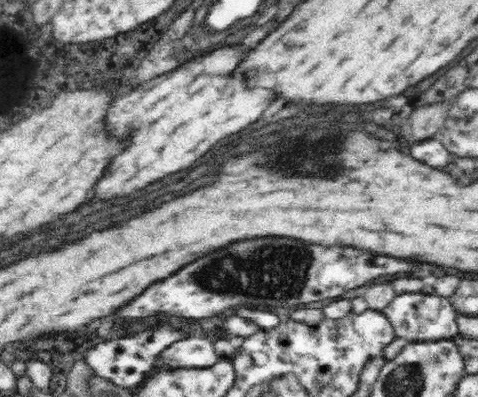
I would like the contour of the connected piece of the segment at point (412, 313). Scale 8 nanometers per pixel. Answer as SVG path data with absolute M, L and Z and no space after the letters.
M403 293L397 295L387 307L385 315L395 329L396 337L409 342L438 341L459 336L457 308L449 301L449 297L423 295L423 293Z

